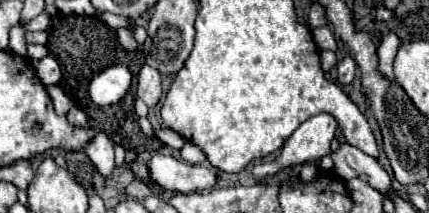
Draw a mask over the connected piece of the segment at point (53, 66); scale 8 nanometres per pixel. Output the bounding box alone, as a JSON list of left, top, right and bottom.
[37,55,61,85]

